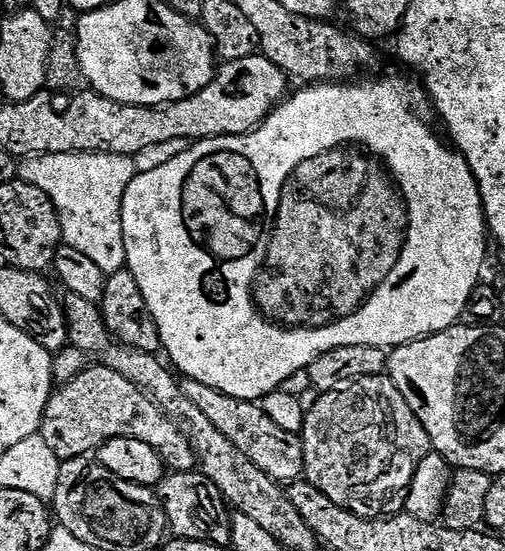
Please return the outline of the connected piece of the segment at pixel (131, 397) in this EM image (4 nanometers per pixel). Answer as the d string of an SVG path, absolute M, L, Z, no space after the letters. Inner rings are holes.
M95 363L89 364L78 376L63 382L53 392L52 398L48 400L38 436L61 461L95 454L102 443L110 439L125 437L126 439L142 439L142 443L150 443L150 447L154 447L154 451L158 451L158 455L164 458L164 464L171 472L191 473L198 465L192 444L182 435L179 427L162 412L160 406L153 403L138 387L134 387L130 379L118 375L118 371L110 371L110 367Z

